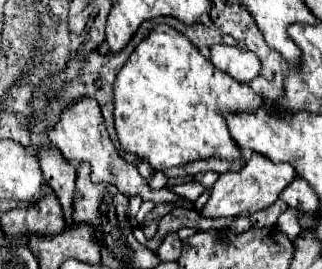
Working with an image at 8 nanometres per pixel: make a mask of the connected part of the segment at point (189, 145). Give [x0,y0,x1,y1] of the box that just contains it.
[113,24,261,170]

